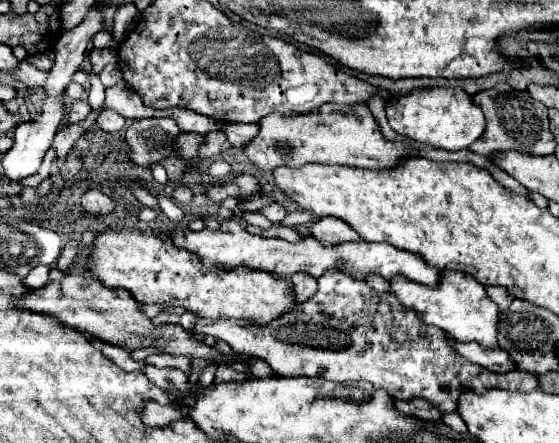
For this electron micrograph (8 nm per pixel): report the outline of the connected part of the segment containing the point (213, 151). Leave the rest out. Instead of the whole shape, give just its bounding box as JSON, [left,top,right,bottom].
[199,130,231,160]

